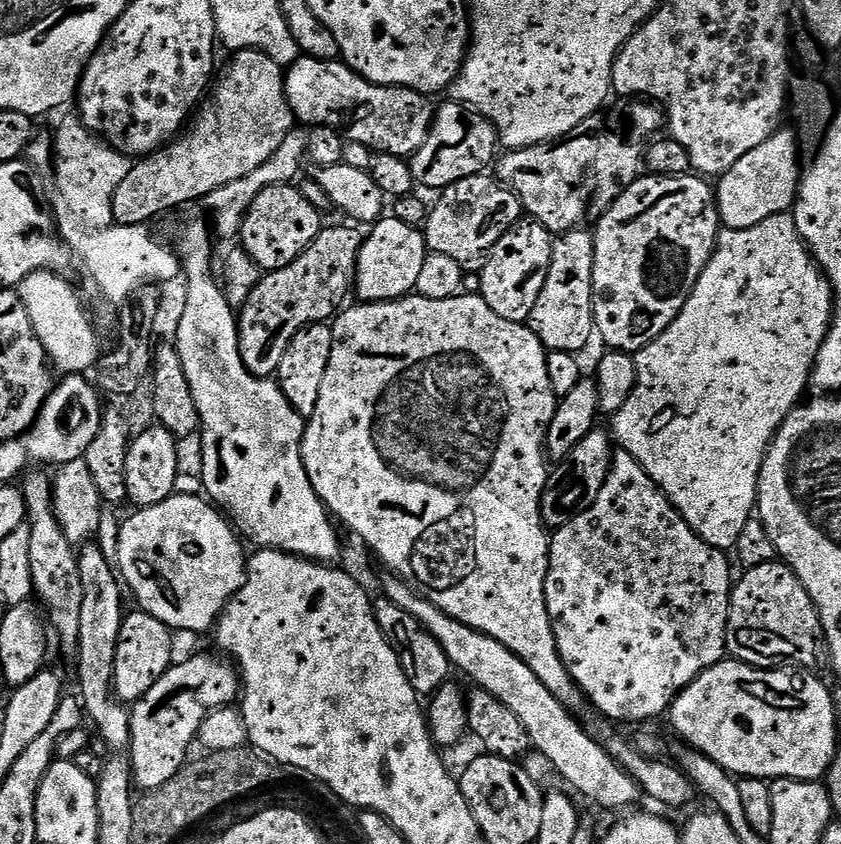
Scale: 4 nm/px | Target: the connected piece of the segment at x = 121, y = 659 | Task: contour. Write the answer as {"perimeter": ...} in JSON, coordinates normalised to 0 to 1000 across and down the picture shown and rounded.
{"perimeter":[[[153,724],[149,729],[143,743],[138,797],[133,805],[138,828],[152,836],[169,828],[178,818],[178,813],[183,813],[183,808],[188,808],[188,803],[193,803],[193,799],[197,799],[197,794],[207,786],[207,778],[205,778],[206,745],[188,737],[188,732],[183,732],[177,725],[161,724]]]}

